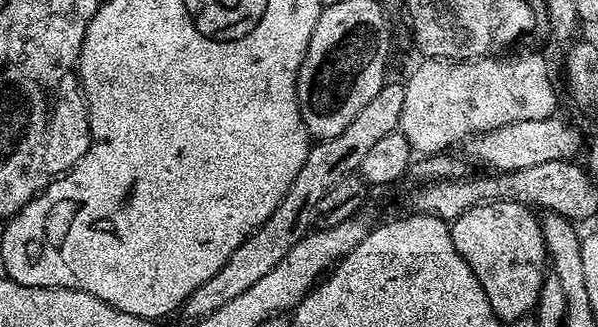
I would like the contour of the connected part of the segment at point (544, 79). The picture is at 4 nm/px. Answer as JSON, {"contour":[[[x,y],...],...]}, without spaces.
{"contour":[[[526,51],[518,55],[508,53],[504,56],[490,56],[488,58],[467,59],[465,61],[447,61],[445,59],[428,59],[423,58],[422,64],[404,79],[406,88],[404,89],[404,107],[400,113],[400,121],[398,126],[404,133],[404,137],[408,137],[408,145],[411,152],[417,153],[419,156],[436,155],[447,152],[453,143],[469,140],[471,137],[499,128],[502,125],[515,124],[516,121],[540,121],[551,118],[557,111],[556,109],[556,89],[552,83],[548,65],[545,59],[538,53]]]}

